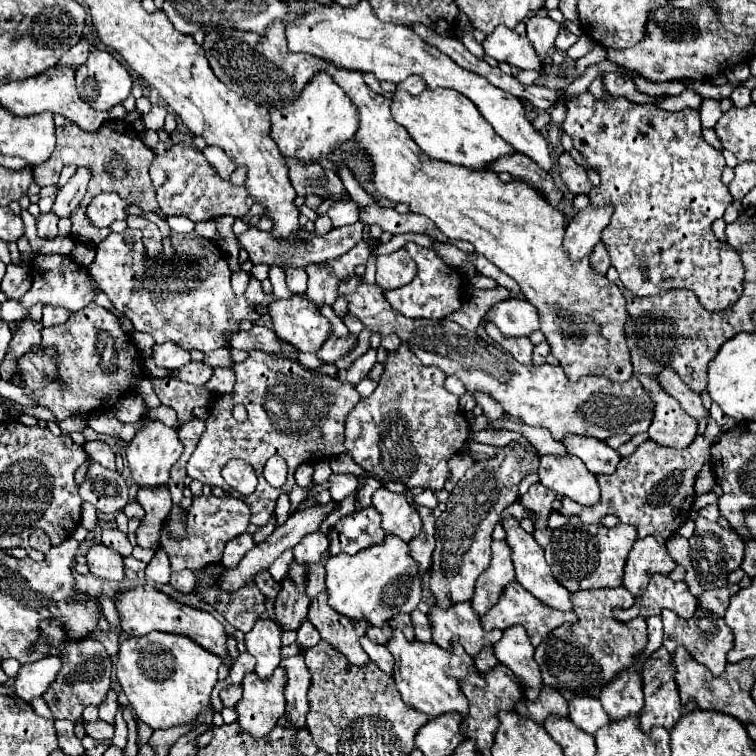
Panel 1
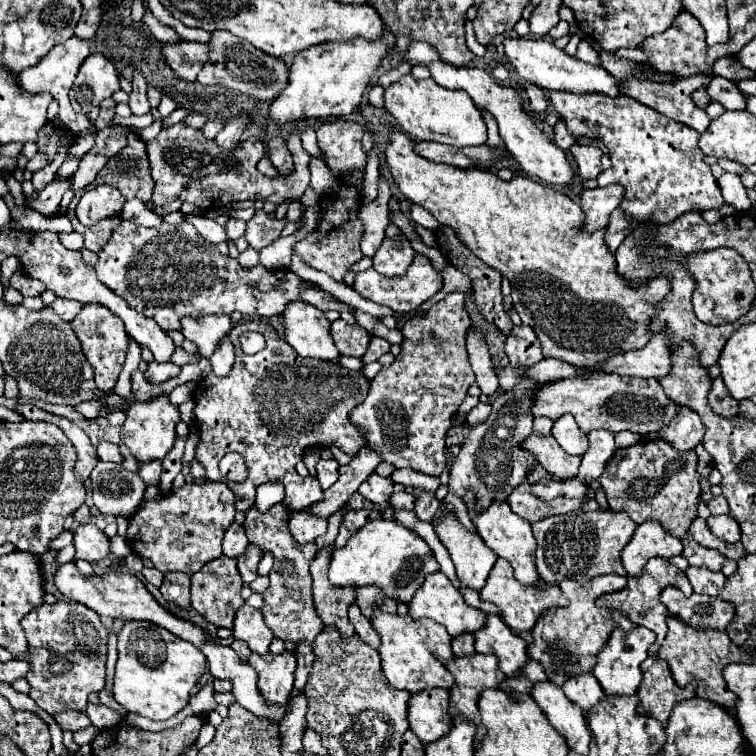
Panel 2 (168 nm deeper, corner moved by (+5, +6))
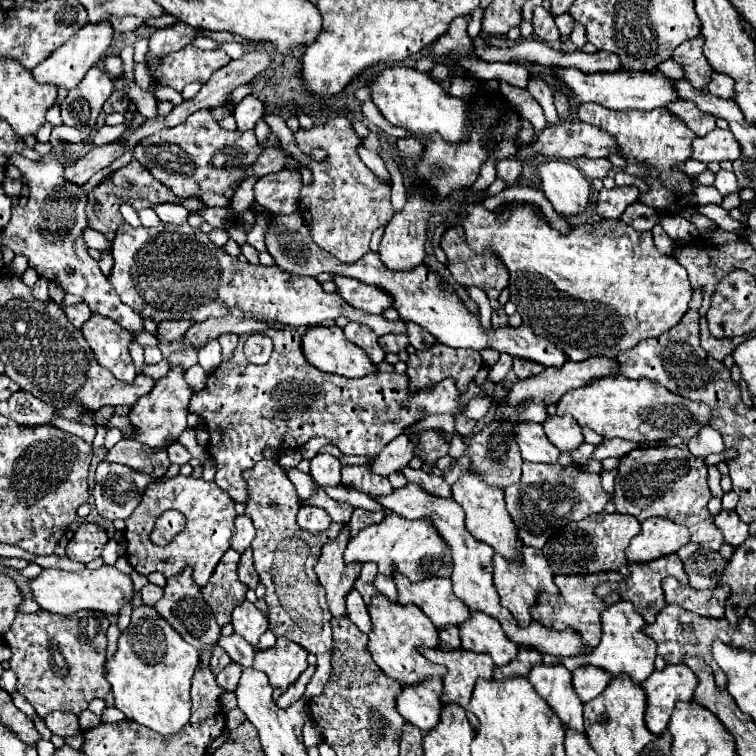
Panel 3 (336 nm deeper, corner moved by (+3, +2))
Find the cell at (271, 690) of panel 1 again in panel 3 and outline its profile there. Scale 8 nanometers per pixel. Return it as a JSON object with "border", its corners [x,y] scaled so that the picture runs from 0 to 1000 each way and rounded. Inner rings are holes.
{"border":[[[368,844],[362,857],[339,862],[333,884],[347,886],[357,897],[360,910],[378,915],[381,907],[407,884],[405,868],[407,862],[399,854],[381,849],[378,844]]]}

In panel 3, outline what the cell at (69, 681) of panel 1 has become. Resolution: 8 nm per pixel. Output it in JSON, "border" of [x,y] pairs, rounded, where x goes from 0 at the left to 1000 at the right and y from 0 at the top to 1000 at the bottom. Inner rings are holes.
{"border":[[[53,807],[48,812],[24,812],[5,847],[16,860],[13,884],[24,894],[24,915],[45,934],[53,950],[71,939],[106,944],[119,926],[138,923],[146,913],[138,897],[140,833],[146,823],[138,812],[106,807],[93,815]]]}

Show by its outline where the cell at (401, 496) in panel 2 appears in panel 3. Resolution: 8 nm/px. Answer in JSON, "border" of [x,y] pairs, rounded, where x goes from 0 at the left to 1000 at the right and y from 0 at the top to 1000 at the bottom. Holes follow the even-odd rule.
{"border":[[[344,608],[333,622],[323,624],[323,635],[331,643],[331,661],[325,669],[325,683],[336,690],[339,712],[333,714],[336,728],[336,749],[344,759],[344,770],[352,775],[349,794],[354,799],[354,820],[357,833],[365,844],[378,844],[397,852],[402,860],[418,868],[418,881],[423,884],[423,894],[413,894],[405,907],[402,923],[421,921],[434,897],[437,897],[437,865],[439,865],[439,833],[434,812],[434,802],[429,794],[429,778],[423,775],[415,746],[421,743],[423,728],[431,717],[439,717],[444,706],[455,698],[455,693],[439,690],[439,696],[423,706],[402,706],[392,696],[394,680],[394,653],[389,640],[381,635],[376,622],[362,608]]]}

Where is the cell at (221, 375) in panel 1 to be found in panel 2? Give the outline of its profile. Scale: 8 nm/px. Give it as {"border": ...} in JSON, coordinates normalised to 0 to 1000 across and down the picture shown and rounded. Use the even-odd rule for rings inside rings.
{"border":[[[299,447],[299,452],[294,452],[294,458],[288,458],[288,463],[283,463],[283,468],[278,471],[278,481],[280,481],[283,495],[288,495],[288,497],[299,497],[307,489],[310,458],[302,447]]]}

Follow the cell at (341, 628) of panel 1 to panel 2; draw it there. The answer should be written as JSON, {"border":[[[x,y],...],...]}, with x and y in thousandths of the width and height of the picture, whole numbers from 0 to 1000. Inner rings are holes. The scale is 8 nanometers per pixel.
{"border":[[[421,728],[410,746],[413,759],[413,783],[415,783],[415,802],[421,815],[426,817],[429,828],[444,828],[452,841],[468,841],[468,828],[460,820],[460,804],[471,794],[468,775],[437,775],[434,767],[434,746],[439,738],[439,728]]]}

